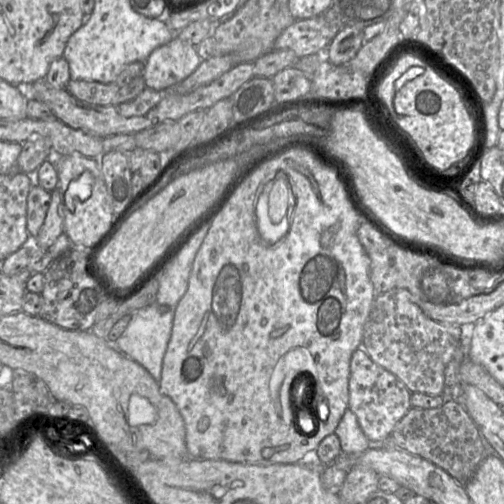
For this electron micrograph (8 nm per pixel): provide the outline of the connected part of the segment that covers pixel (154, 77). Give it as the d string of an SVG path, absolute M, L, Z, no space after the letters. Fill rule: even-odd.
M176 34L168 43L155 48L144 62L144 81L148 88L162 90L192 74L202 59L196 46Z

